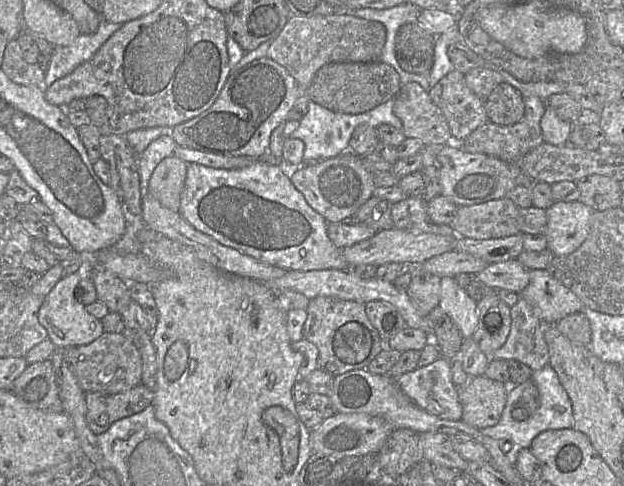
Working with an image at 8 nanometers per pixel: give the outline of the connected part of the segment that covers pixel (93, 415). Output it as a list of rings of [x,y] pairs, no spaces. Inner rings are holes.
[[[142,383],[114,395],[86,392],[86,422],[95,435],[100,435],[114,422],[146,409],[153,399],[154,392]]]

